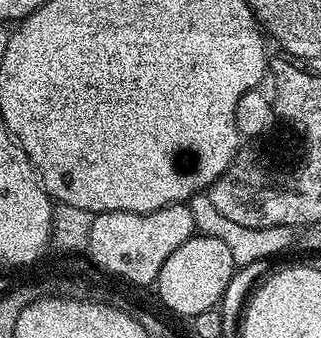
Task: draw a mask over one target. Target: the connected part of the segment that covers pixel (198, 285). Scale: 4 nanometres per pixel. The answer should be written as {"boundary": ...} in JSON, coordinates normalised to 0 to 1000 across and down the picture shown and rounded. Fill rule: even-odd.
{"boundary":[[[611,695],[592,701],[502,790],[489,870],[514,885],[514,908],[561,941],[598,944],[620,923],[651,920],[685,899],[717,825],[735,808],[723,746],[676,704]]]}

